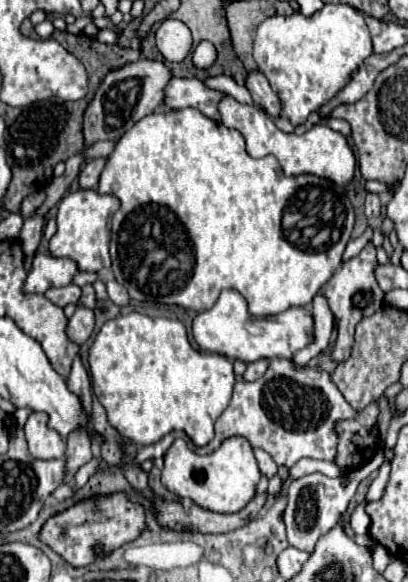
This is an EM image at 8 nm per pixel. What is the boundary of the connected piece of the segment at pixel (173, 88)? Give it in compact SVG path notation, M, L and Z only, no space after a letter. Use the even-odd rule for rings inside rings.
M172 78L164 90L164 104L170 110L182 110L192 106L198 108L204 116L218 120L216 100L220 100L220 96L224 94L216 90L208 90L196 78Z

